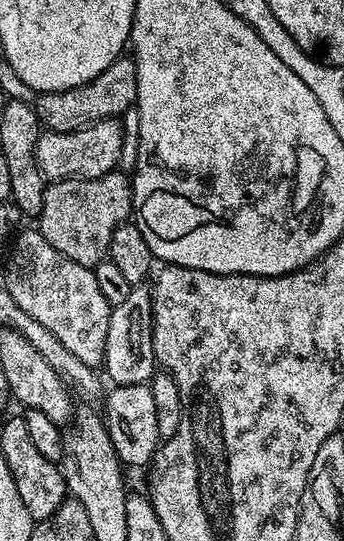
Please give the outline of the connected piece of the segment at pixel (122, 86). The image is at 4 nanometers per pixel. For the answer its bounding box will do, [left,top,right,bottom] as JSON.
[35,56,137,134]

